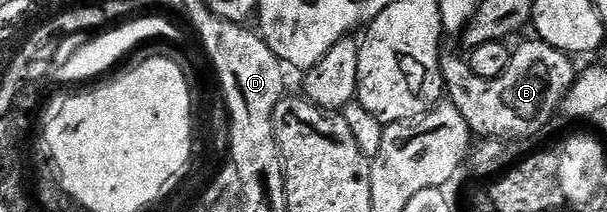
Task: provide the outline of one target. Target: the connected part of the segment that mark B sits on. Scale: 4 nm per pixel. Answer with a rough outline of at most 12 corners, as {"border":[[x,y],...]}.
{"border":[[530,37],[508,69],[476,77],[443,54],[442,85],[475,136],[534,135],[576,78]]}

